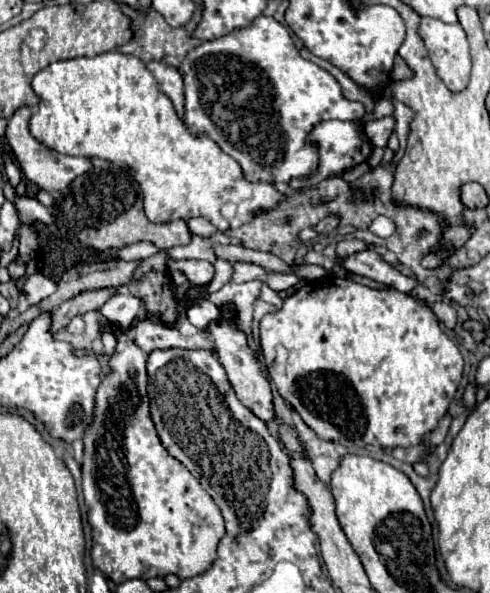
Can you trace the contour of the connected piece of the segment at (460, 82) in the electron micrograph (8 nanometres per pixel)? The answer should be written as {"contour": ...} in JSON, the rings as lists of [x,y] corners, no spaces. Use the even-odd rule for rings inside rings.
{"contour":[[[422,18],[420,36],[440,80],[452,90],[462,92],[470,78],[470,48],[460,24],[444,24],[436,18]]]}

